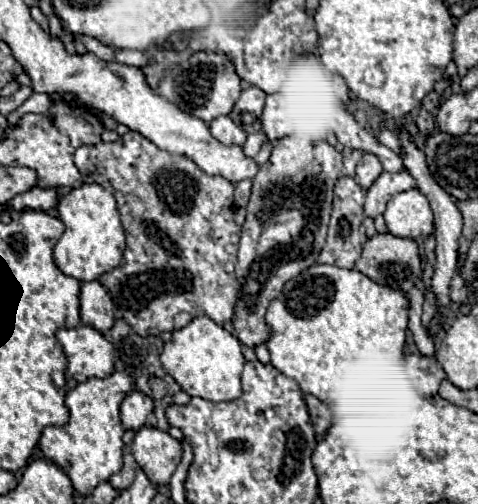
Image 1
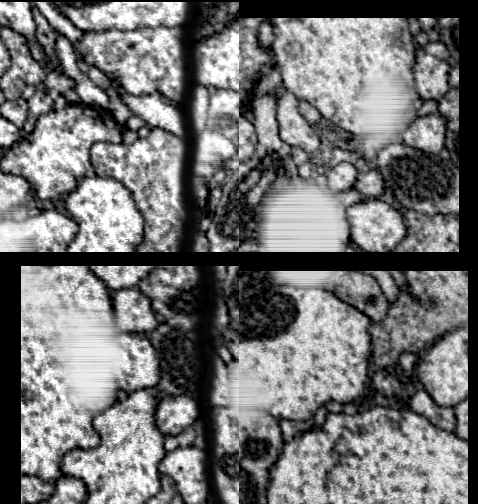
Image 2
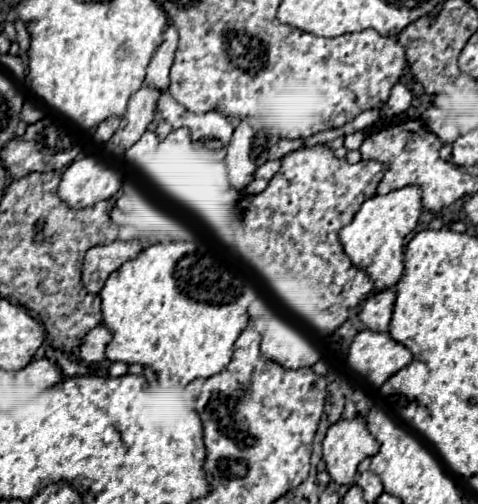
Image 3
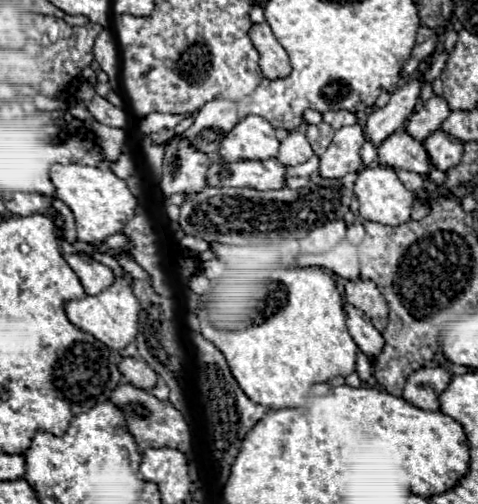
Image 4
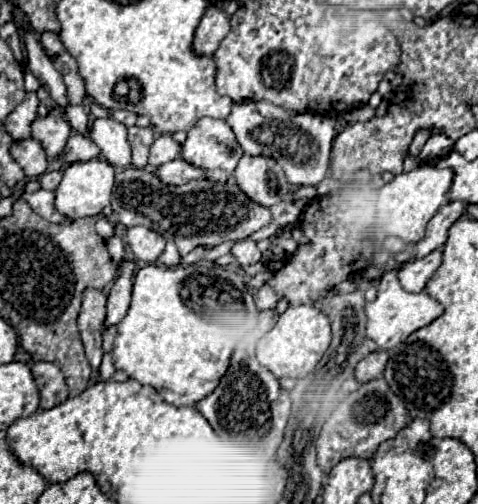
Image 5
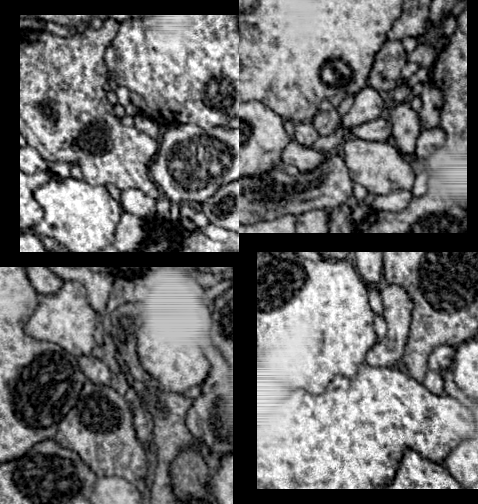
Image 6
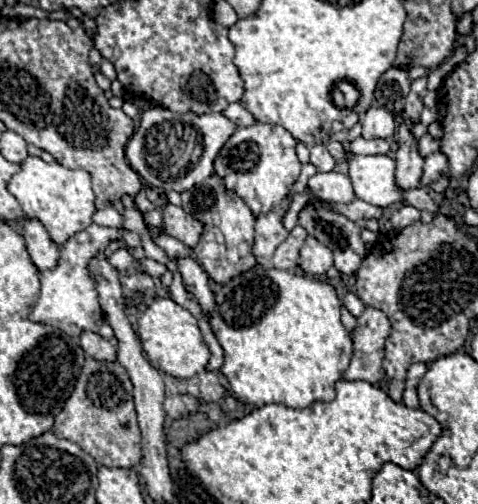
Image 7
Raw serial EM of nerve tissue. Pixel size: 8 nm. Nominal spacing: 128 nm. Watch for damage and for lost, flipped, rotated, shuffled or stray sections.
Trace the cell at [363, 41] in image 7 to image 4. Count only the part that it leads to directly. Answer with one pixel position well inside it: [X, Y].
[343, 55]

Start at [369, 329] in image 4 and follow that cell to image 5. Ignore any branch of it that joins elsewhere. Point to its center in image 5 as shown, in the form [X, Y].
[118, 299]

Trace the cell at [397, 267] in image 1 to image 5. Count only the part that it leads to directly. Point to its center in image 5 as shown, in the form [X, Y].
[90, 321]

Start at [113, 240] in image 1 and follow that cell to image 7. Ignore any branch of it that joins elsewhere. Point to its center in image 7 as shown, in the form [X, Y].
[63, 200]

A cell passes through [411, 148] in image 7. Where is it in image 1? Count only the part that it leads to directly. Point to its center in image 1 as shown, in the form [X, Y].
[471, 46]

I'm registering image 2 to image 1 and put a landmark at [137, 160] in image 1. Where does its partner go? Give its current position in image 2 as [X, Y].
[157, 161]

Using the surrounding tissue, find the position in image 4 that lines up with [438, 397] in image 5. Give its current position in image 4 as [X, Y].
[60, 393]

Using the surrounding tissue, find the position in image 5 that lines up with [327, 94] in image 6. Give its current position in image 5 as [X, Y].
[138, 113]

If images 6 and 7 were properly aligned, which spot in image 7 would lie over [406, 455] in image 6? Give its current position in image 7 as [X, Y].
[388, 470]

